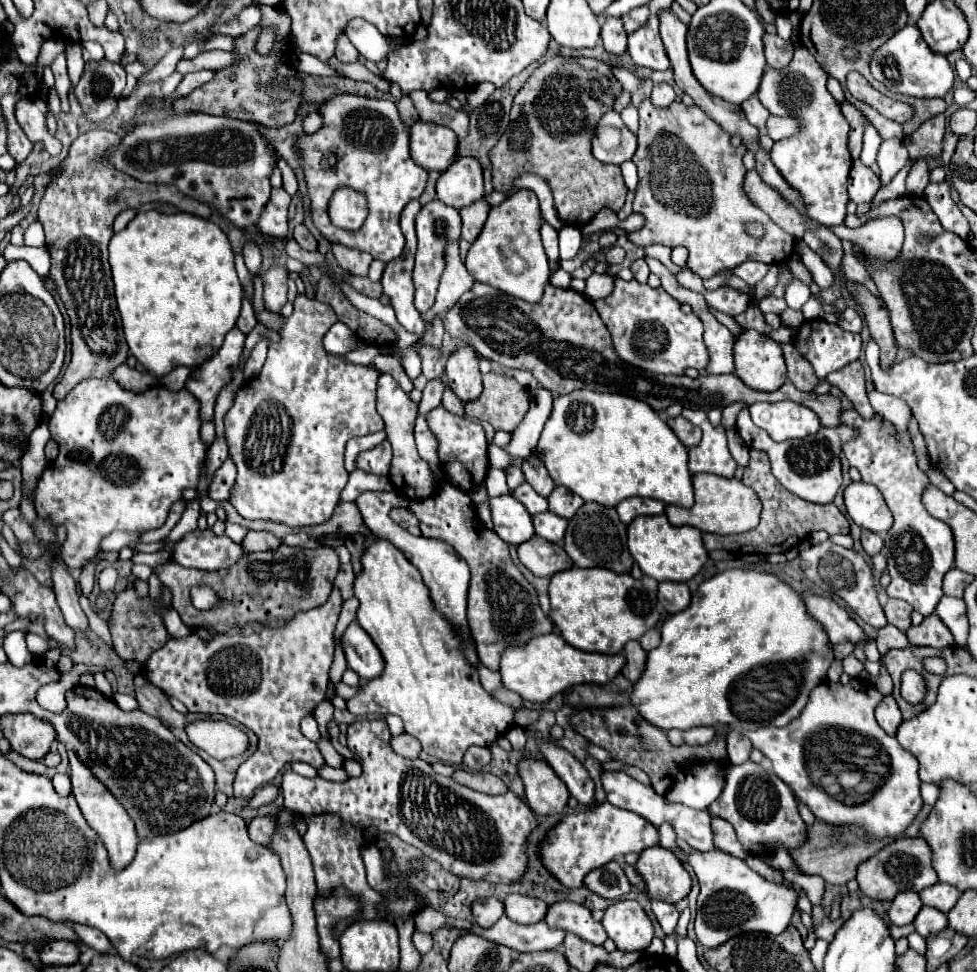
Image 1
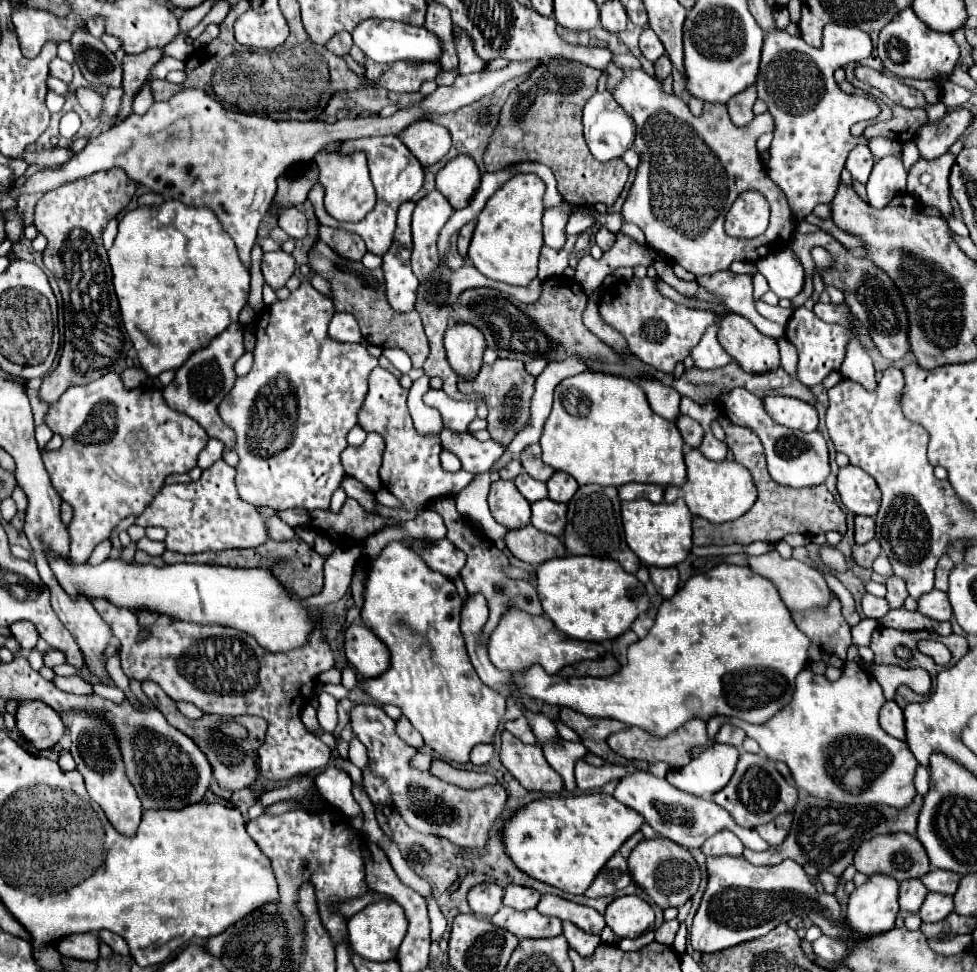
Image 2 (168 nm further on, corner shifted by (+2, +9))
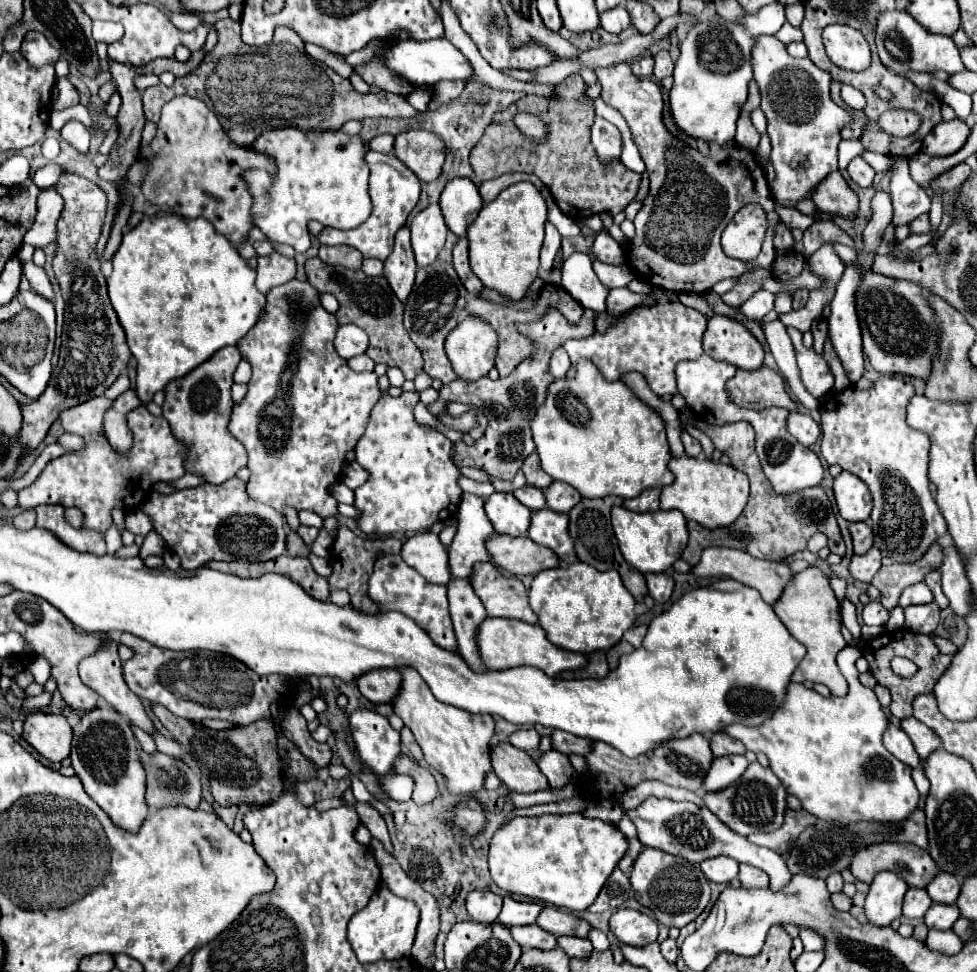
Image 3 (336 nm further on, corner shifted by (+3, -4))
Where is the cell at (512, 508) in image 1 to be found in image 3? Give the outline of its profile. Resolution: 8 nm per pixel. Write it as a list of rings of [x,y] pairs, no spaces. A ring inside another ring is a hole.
[[[492,493],[484,503],[496,533],[522,537],[530,527],[530,511],[512,493]]]

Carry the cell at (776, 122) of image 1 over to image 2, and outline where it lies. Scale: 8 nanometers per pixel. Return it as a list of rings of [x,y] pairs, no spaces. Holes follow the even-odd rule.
[[[643,68],[623,70],[623,80],[611,90],[611,94],[617,100],[617,104],[635,120],[637,138],[635,138],[633,148],[641,156],[637,178],[623,204],[623,220],[633,222],[643,230],[645,242],[649,248],[663,252],[669,264],[679,264],[687,272],[693,272],[695,276],[703,276],[703,274],[715,274],[719,270],[727,270],[733,260],[757,262],[759,258],[765,258],[765,254],[777,252],[789,246],[793,230],[795,230],[795,222],[793,222],[787,198],[781,192],[781,188],[767,176],[765,164],[761,162],[757,146],[755,146],[757,138],[763,132],[773,132],[773,118],[769,112],[755,116],[743,128],[737,128],[729,120],[725,106],[705,104],[701,118],[695,118],[681,98],[677,98],[675,94],[663,92],[659,88],[659,80],[647,74]],[[751,188],[759,190],[769,202],[769,225],[765,234],[753,240],[737,240],[725,234],[723,220],[729,206],[735,202],[735,196]]]

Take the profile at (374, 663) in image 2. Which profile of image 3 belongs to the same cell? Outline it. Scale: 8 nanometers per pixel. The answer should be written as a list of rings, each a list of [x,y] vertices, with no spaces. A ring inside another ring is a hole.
[[[396,669],[368,671],[364,679],[356,679],[360,693],[372,703],[390,703],[400,689],[400,673]]]

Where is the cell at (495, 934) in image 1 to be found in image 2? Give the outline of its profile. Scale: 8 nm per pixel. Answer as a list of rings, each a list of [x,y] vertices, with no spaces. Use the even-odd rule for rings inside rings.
[[[503,906],[493,918],[493,924],[507,928],[519,940],[521,938],[551,938],[561,934],[561,920],[539,914],[535,908],[527,912],[517,912],[513,908]]]

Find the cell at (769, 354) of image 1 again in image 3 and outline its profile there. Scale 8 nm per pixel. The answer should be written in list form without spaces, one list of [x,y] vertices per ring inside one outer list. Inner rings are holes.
[[[724,315],[708,319],[704,351],[718,361],[732,363],[734,367],[746,371],[760,369],[764,363],[764,347],[758,339],[742,323]]]

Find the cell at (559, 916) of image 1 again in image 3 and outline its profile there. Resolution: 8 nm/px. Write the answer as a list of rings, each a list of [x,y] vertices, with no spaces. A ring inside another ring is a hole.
[[[544,907],[536,921],[544,931],[560,937],[560,935],[574,935],[574,937],[588,937],[588,931],[592,925],[580,917],[574,917],[568,911],[556,909],[556,907]]]

